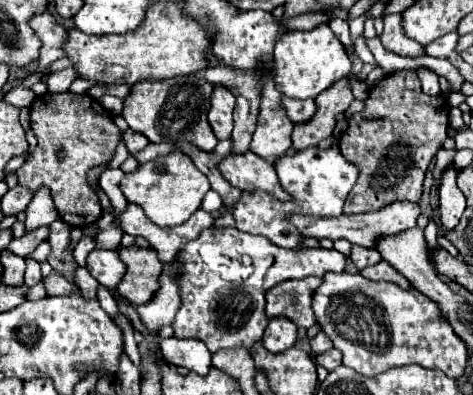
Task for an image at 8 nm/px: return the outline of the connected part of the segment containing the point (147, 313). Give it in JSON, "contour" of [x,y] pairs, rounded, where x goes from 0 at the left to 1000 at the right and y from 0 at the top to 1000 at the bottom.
{"contour":[[[364,663],[359,673],[347,678],[347,689],[342,689],[342,699],[338,699],[338,734],[330,739],[326,759],[321,759],[317,770],[304,770],[304,775],[292,775],[292,780],[288,780],[292,795],[296,795],[296,805],[300,805],[300,815],[330,846],[330,856],[334,856],[334,830],[347,825],[347,820],[364,820],[364,810],[368,810],[368,800],[372,800],[372,790],[376,790],[376,780],[381,780],[381,749],[376,749],[372,699],[376,699],[376,694],[372,694],[372,663]]]}

